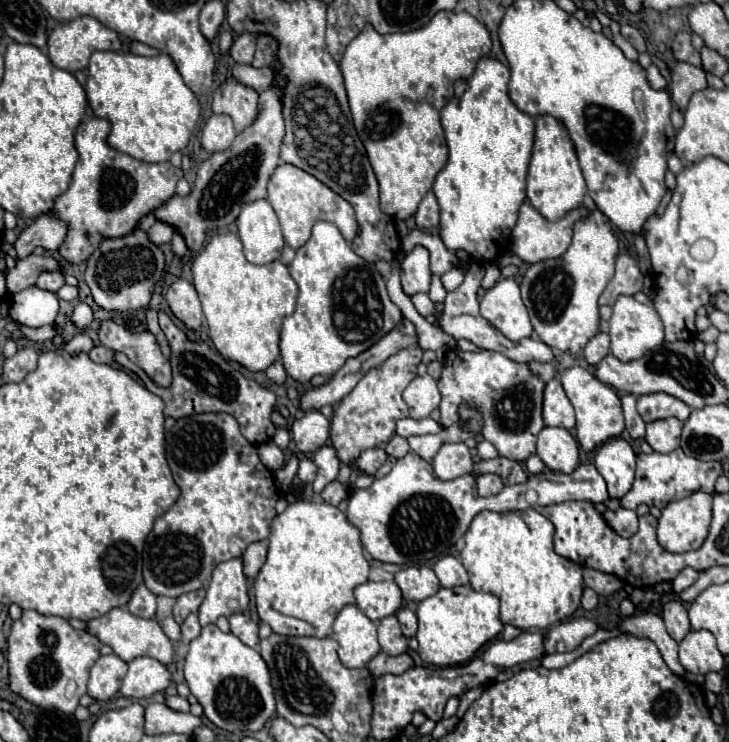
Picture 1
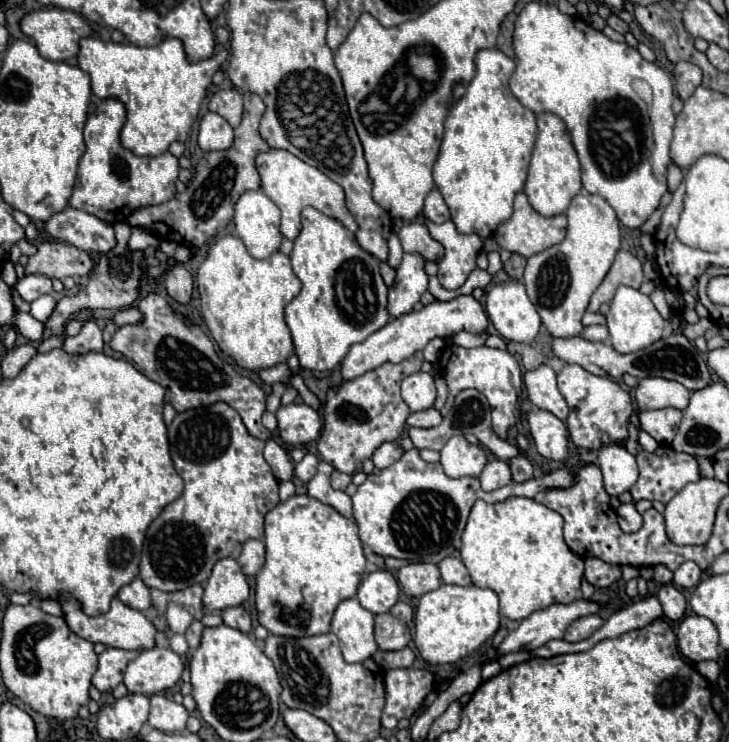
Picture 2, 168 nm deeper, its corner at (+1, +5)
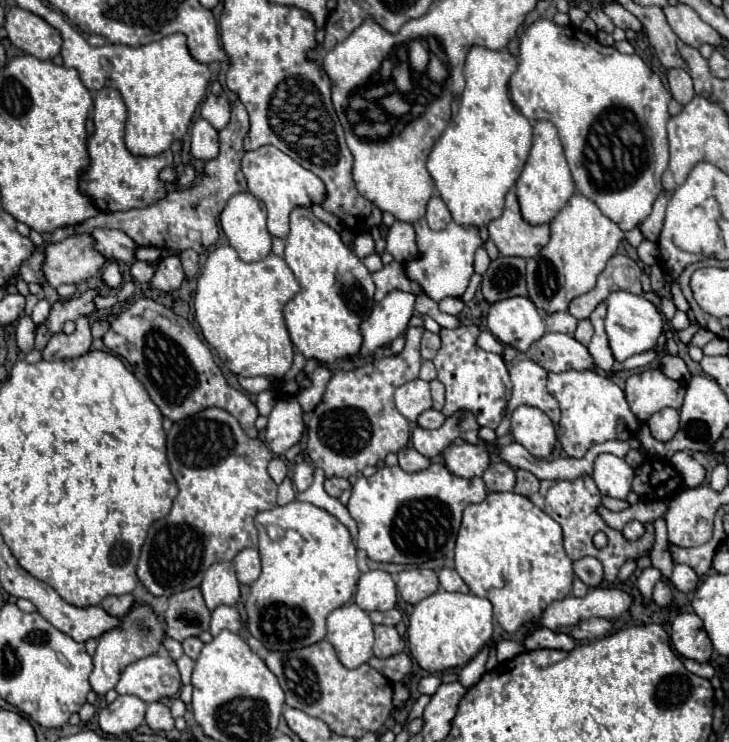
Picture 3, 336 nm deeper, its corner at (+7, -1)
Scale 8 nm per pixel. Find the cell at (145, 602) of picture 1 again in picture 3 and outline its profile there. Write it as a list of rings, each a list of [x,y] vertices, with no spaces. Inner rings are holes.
[[[120,595],[120,597],[106,597],[100,607],[112,615],[112,617],[118,617],[122,619],[130,609],[132,609],[132,603],[134,603],[134,597],[132,595]]]

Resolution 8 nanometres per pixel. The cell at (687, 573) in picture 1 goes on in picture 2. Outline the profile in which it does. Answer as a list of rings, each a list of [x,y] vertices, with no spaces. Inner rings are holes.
[[[686,561],[674,571],[674,585],[684,587],[684,589],[696,587],[700,579],[702,579],[702,569],[694,561]]]

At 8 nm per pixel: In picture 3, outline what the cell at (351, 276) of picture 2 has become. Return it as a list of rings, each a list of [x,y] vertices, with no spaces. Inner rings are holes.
[[[296,207],[290,213],[289,228],[284,259],[300,283],[300,293],[286,303],[284,319],[286,319],[286,327],[288,327],[294,347],[306,359],[314,357],[324,365],[330,365],[348,355],[356,355],[356,347],[360,347],[360,329],[358,327],[372,313],[372,307],[374,307],[374,283],[372,283],[370,271],[344,245],[340,233],[334,231],[330,225],[322,223],[320,219],[316,219],[310,209]]]

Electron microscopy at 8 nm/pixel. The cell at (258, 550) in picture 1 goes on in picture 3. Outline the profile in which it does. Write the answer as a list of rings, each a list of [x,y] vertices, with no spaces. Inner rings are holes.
[[[242,549],[234,559],[236,577],[240,583],[250,585],[260,575],[260,555],[256,549]]]

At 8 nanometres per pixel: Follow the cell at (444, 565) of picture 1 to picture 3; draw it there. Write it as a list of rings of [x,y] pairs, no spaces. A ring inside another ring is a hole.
[[[442,569],[438,573],[438,579],[440,579],[440,587],[444,591],[458,591],[458,593],[468,593],[468,585],[462,581],[462,577],[454,571],[454,569]]]

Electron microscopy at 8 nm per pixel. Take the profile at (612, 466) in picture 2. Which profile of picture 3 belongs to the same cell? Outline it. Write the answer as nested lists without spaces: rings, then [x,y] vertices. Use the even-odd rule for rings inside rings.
[[[604,453],[604,455],[598,455],[598,459],[594,461],[592,479],[602,495],[626,499],[626,495],[632,489],[634,469],[624,459]]]

